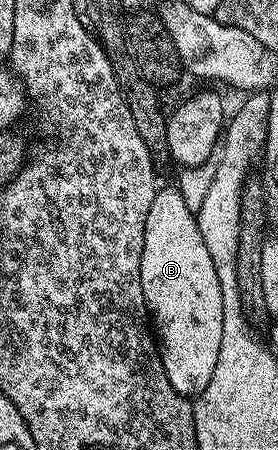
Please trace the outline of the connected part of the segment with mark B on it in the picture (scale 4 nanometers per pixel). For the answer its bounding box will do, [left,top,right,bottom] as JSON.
[140,184,223,396]

